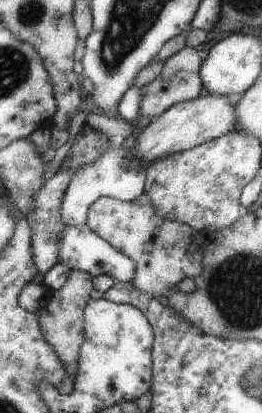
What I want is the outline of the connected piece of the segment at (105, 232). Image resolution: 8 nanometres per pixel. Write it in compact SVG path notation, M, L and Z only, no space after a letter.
M146 192L128 202L110 197L96 199L88 208L85 223L102 240L109 241L134 261L136 270L130 284L153 299L163 301L176 291L180 280L193 279L202 270L200 248L192 244L196 232L177 220L159 217Z

